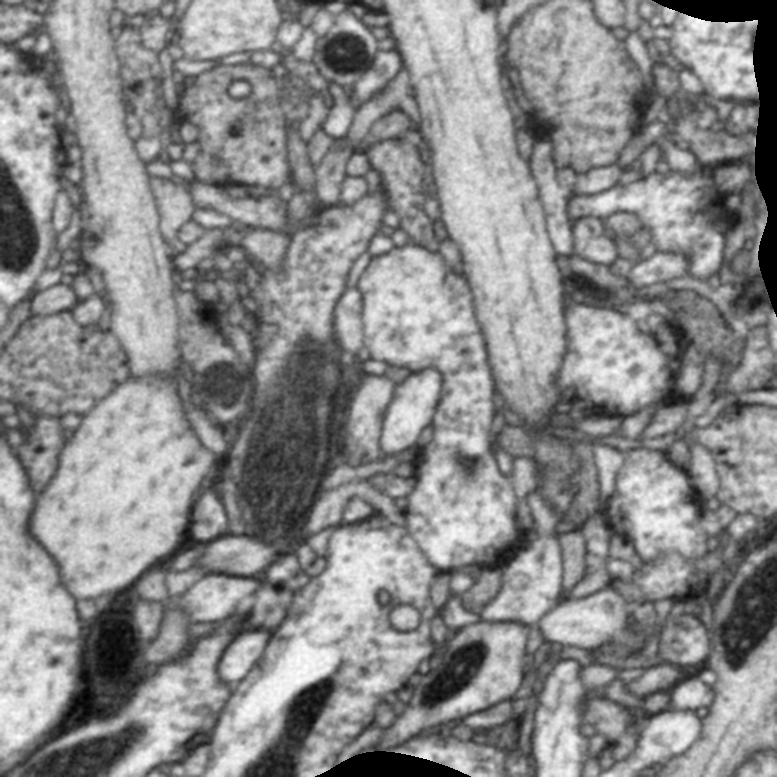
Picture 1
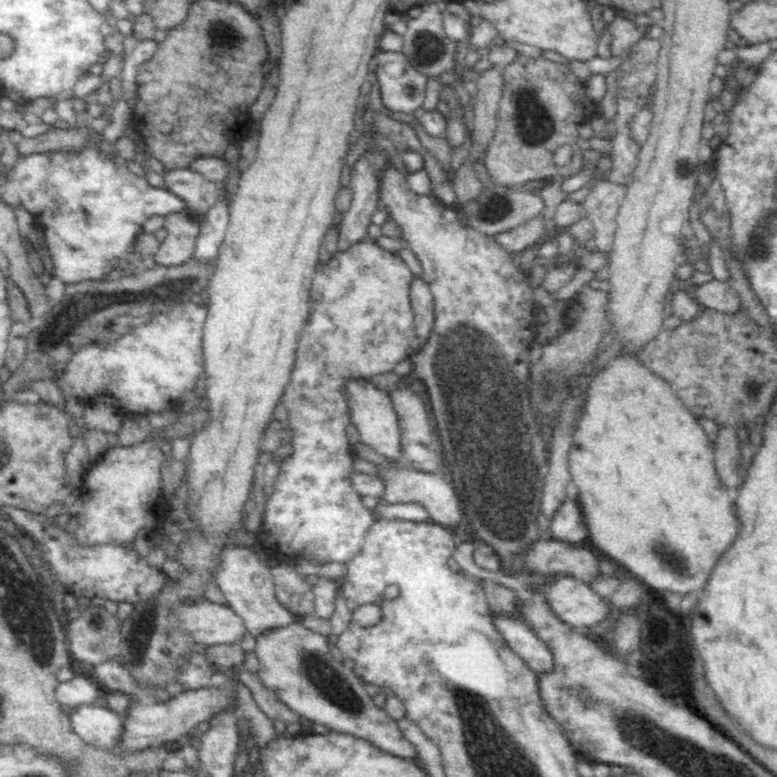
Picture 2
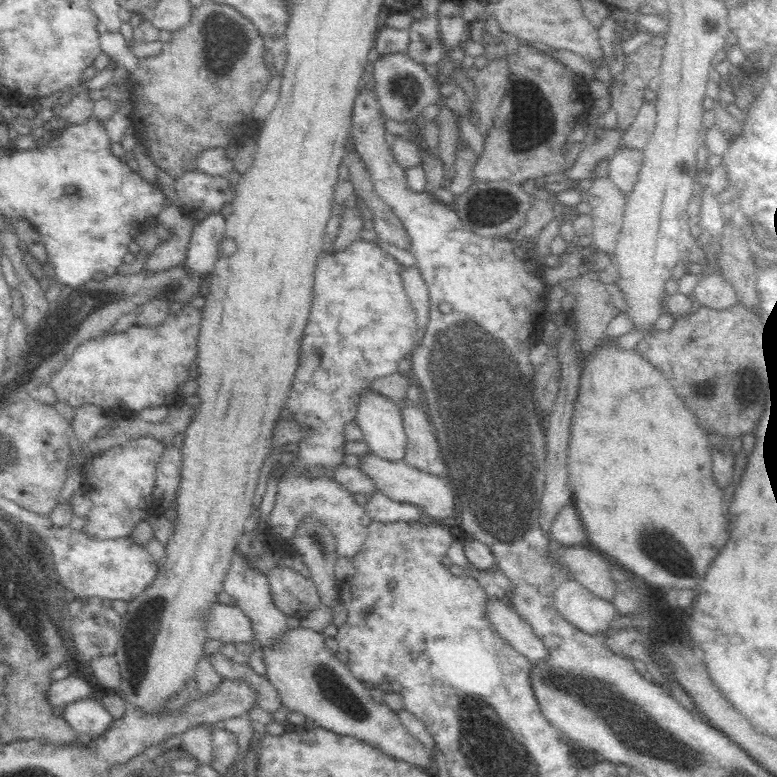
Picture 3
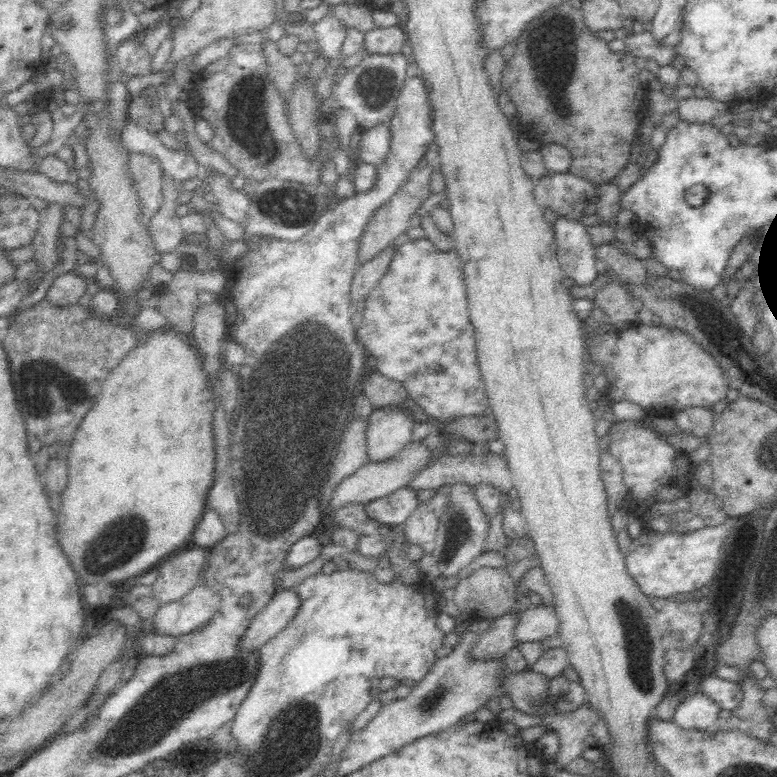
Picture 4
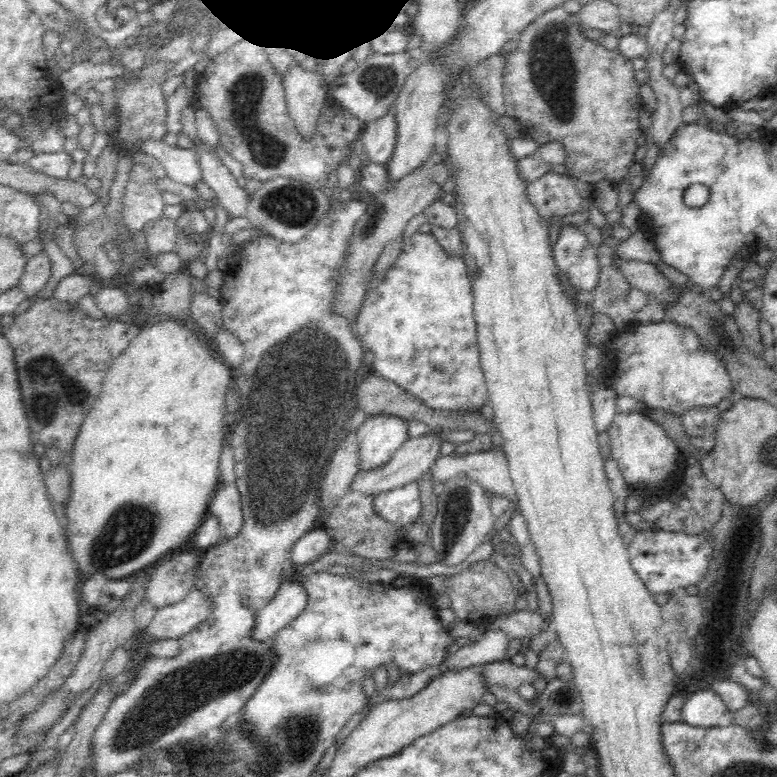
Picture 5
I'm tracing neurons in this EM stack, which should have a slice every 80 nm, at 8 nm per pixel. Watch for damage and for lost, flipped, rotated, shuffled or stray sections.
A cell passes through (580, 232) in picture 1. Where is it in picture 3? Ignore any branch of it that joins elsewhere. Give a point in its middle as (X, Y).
(172, 252)

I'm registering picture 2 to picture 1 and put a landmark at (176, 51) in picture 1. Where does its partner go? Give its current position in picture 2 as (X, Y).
(600, 51)

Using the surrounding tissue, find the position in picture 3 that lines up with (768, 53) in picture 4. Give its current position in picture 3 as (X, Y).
(8, 53)

